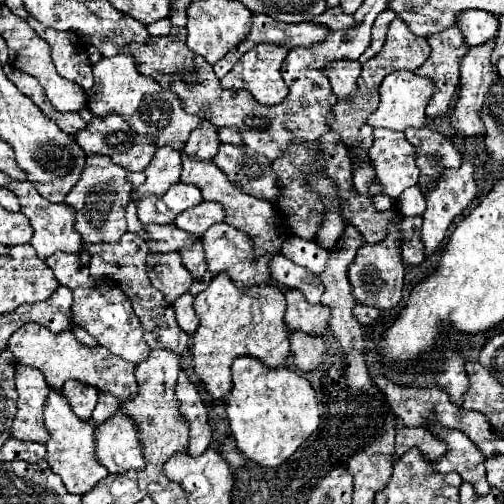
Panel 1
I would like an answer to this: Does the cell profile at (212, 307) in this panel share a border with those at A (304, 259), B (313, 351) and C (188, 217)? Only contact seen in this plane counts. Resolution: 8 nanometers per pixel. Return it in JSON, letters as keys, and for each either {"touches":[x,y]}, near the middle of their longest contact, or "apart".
{"A":"apart","B":{"touches":[289,342]},"C":"apart"}

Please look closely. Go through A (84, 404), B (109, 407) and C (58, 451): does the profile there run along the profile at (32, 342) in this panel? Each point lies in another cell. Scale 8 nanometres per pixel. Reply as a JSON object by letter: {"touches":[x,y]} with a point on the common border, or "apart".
{"A":{"touches":[80,382]},"B":{"touches":[112,396]},"C":{"touches":[54,387]}}

